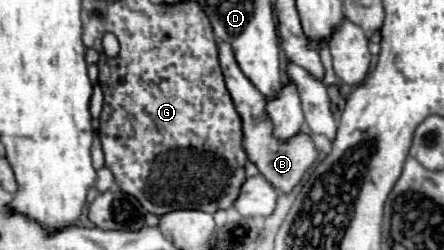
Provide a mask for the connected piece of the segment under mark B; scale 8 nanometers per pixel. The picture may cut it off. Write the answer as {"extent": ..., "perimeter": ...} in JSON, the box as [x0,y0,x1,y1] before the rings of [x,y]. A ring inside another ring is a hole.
{"extent":[218,43,318,195],"perimeter":[[[220,43],[218,45],[218,53],[220,53],[220,67],[224,73],[224,81],[226,81],[226,89],[232,97],[232,103],[242,119],[242,147],[248,155],[248,161],[252,161],[260,175],[280,193],[288,195],[302,179],[302,175],[310,169],[310,165],[316,161],[318,157],[318,149],[314,151],[314,141],[312,135],[306,131],[296,133],[294,137],[290,137],[290,143],[274,137],[274,125],[270,121],[270,117],[266,115],[264,107],[266,107],[266,97],[252,85],[252,81],[240,71],[234,53],[230,49],[230,45]]]}

